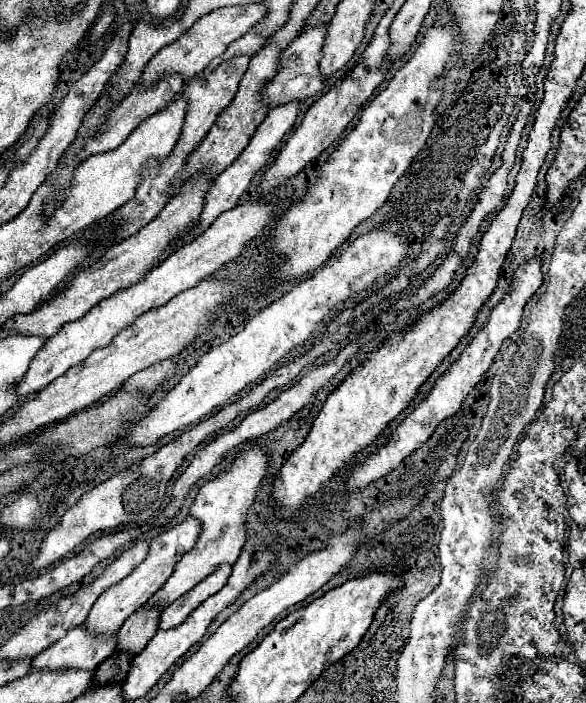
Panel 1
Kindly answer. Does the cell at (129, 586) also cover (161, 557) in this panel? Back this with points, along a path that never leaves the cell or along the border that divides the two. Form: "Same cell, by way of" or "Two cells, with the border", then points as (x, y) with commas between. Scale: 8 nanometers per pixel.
Same cell, by way of (144, 573)

